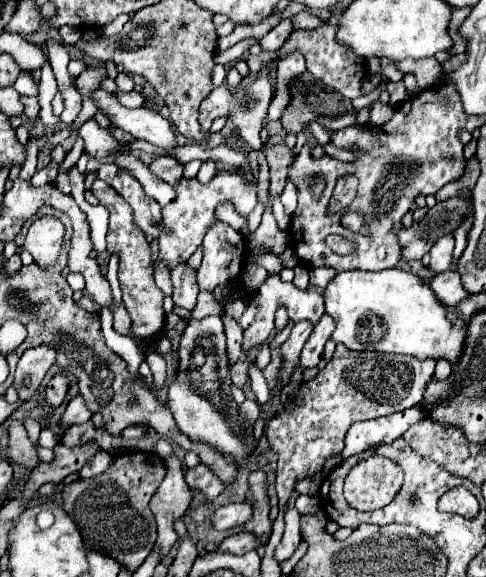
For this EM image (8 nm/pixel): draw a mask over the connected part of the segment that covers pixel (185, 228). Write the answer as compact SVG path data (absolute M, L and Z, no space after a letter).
M247 161L243 165L237 165L233 171L219 169L219 173L211 179L211 183L199 183L195 179L185 179L175 185L175 201L171 205L163 207L163 229L169 233L161 233L159 237L159 255L157 259L163 261L169 269L175 269L175 265L185 263L187 259L201 245L207 229L217 221L215 219L215 207L221 201L231 201L235 205L235 211L241 215L247 215L257 205L257 185L253 179L253 161Z

